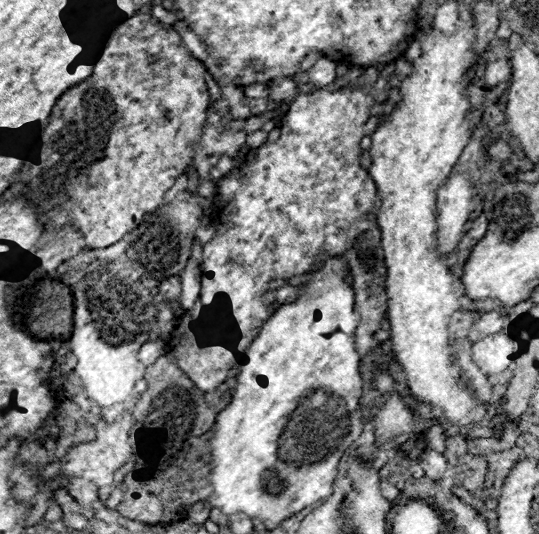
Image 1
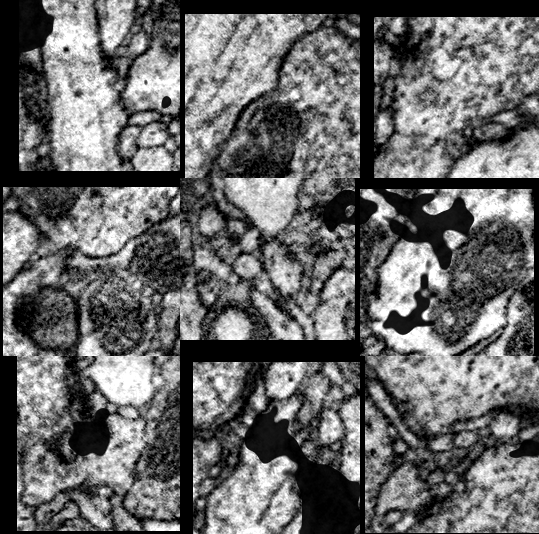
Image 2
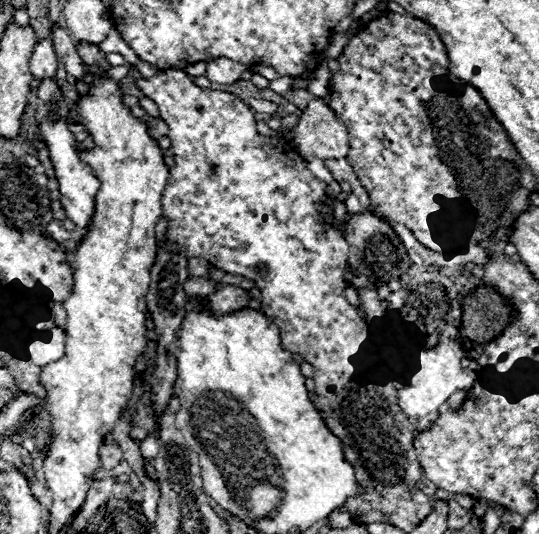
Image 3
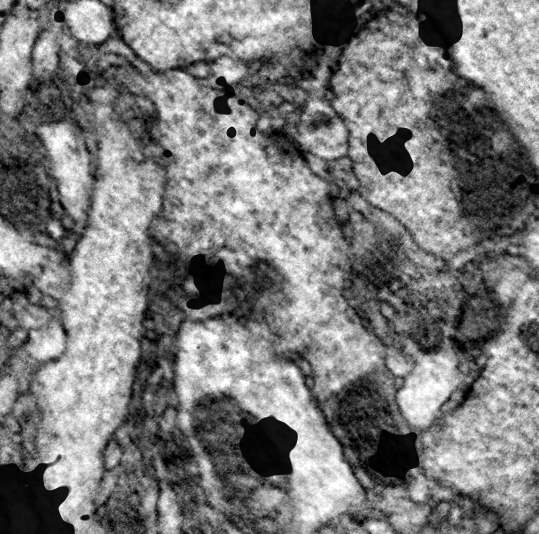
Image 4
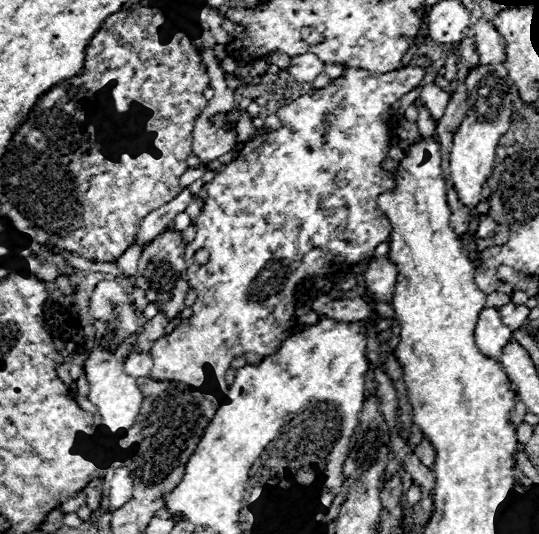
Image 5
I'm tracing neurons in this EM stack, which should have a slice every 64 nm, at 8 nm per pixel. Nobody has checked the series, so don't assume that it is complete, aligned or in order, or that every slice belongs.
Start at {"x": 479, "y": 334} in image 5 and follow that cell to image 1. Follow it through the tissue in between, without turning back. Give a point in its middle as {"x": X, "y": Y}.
{"x": 492, "y": 355}

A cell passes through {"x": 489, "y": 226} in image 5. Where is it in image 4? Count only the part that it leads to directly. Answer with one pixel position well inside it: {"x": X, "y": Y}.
{"x": 54, "y": 227}

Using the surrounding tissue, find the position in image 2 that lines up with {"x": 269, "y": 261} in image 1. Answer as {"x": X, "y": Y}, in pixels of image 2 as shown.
{"x": 463, "y": 99}

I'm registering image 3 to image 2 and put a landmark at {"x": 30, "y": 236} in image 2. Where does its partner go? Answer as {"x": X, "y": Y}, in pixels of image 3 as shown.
{"x": 511, "y": 228}

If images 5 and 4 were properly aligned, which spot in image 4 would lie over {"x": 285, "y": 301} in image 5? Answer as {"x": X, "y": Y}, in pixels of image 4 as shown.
{"x": 253, "y": 301}

